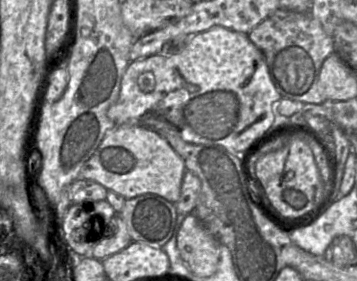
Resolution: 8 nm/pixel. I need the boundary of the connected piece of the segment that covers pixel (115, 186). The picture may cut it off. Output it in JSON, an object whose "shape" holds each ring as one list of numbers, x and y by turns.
{"shape":[[120,125,105,134,95,152,82,166,79,178,93,180,107,190,122,195,125,199,144,194,155,194,169,202,176,203,180,198,185,171,184,160,157,132,144,125]]}

